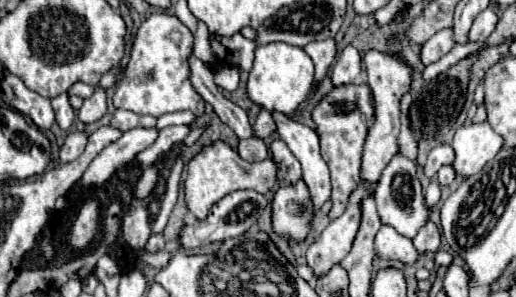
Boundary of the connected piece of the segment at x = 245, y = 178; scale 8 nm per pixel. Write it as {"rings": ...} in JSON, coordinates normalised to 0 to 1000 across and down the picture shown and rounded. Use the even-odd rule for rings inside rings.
{"rings":[[[422,475],[399,502],[391,502],[364,556],[364,603],[360,603],[360,684],[364,704],[380,724],[384,744],[399,737],[407,697],[426,677],[434,657],[461,643],[461,636],[492,636],[500,650],[519,650],[535,623],[535,549],[527,535],[512,535],[500,549],[473,542],[453,502],[438,481]]]}

